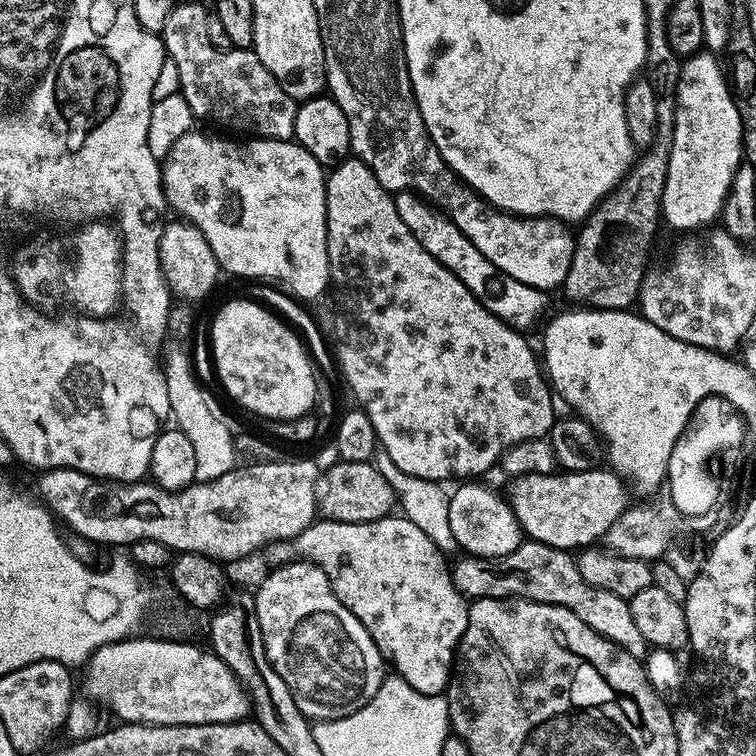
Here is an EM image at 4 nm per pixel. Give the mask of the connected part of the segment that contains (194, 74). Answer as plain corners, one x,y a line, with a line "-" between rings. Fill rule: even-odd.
174,10
168,16
172,32
163,32
165,53
178,66
180,92
186,98
193,117
205,116
224,128
248,132
252,138
290,140
296,135
294,122
298,102
282,90
282,86
262,66
255,50
229,47
228,52
212,45
208,33
208,20
201,18
197,24
188,20
188,10

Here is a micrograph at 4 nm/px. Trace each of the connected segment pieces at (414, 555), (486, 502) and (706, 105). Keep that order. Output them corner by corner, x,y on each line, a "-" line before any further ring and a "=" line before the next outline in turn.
389,514
382,520
365,524
321,519
296,537
294,547
301,561
317,564
323,570
338,602
366,626
385,661
396,667
393,668
395,675
427,696
441,695
447,689
454,671
454,653
468,625
470,604
464,593
456,589
444,553
414,526
414,522
400,514
=
464,482
460,489
449,495
450,534
458,538
458,546
469,556
498,558
518,550
522,542
522,529
516,523
511,504
503,495
483,488
480,482
=
701,50
683,61
680,81
676,90
676,121
673,128
673,144
666,170
665,188
661,196
663,219
672,228
698,230
713,223
721,215
724,199
732,185
737,168
742,163
742,122
733,89
724,81
724,72
711,51

